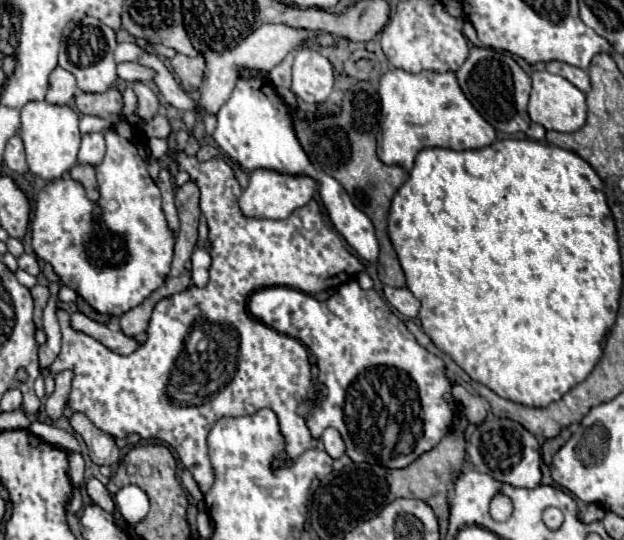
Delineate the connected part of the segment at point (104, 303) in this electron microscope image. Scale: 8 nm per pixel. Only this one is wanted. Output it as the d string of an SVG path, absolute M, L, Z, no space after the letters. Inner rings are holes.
M126 87L122 97L124 107L120 111L120 123L104 133L106 157L96 167L100 199L90 203L84 187L65 175L50 181L38 193L30 227L36 257L50 263L62 283L84 297L98 313L108 315L130 311L162 287L170 271L174 247L160 209L160 189L146 171L146 135L126 121L126 117L138 109L136 93ZM68 215L74 215L74 221L70 221ZM150 221L162 221L160 229L152 229Z

